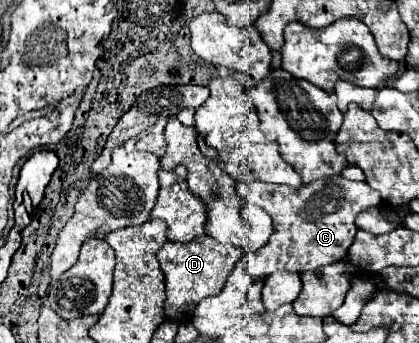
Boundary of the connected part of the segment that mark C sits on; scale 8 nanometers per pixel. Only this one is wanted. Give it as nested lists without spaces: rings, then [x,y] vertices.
[[[341,176],[323,178],[303,188],[265,184],[257,180],[239,182],[239,194],[243,200],[257,204],[273,218],[273,234],[269,242],[257,250],[255,258],[247,262],[247,272],[251,278],[267,278],[277,270],[317,270],[331,262],[343,260],[357,232],[357,214],[379,206],[381,202],[377,190],[373,190],[367,182],[351,182]]]

